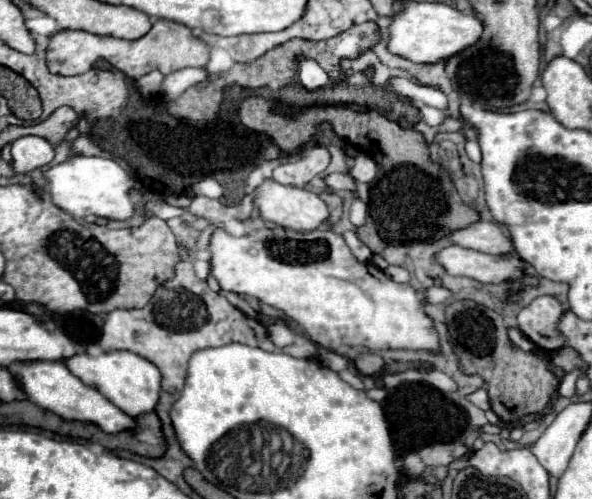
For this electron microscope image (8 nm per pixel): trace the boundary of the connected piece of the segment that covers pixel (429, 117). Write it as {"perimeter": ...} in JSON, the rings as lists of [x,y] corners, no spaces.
{"perimeter":[[[415,105],[415,107],[419,109],[421,121],[427,123],[427,125],[439,125],[445,119],[445,113],[439,111],[439,109],[433,109],[433,107],[427,107],[427,105]]]}

